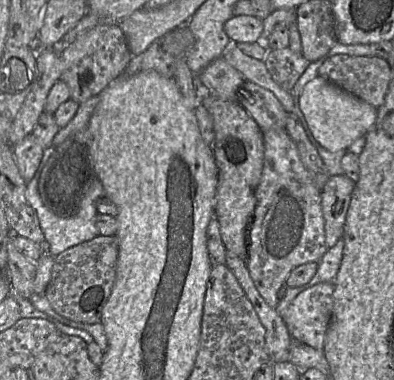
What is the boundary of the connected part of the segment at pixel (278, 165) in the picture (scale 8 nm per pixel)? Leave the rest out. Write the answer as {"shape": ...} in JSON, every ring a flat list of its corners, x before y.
{"shape":[[284,129,263,131,263,141,263,169,255,190,256,206,248,230,245,263,262,298,276,309,278,291,286,285,291,271,305,263,318,263,328,248,325,245,321,192,301,161,295,143]]}

